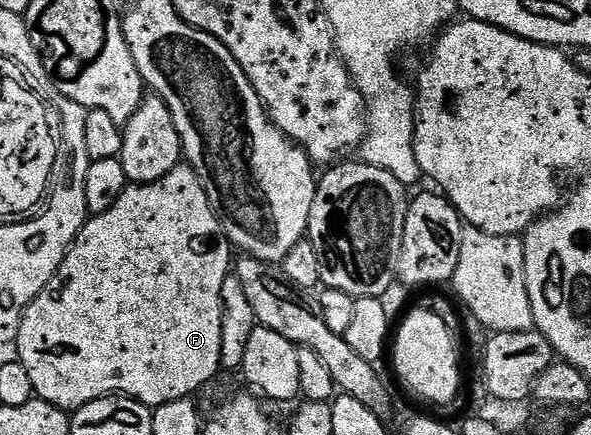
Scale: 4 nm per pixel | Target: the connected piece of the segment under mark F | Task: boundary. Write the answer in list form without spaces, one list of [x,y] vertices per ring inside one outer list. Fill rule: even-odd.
[[[180,164],[177,168],[173,168],[173,172],[166,174],[161,180],[156,182],[145,182],[142,184],[128,185],[123,191],[121,197],[117,200],[117,204],[113,204],[113,208],[109,208],[109,212],[104,214],[96,214],[88,217],[83,223],[83,229],[76,236],[75,242],[71,245],[66,256],[63,258],[63,263],[57,268],[57,272],[53,276],[53,280],[49,280],[49,284],[37,297],[27,305],[27,309],[23,312],[23,320],[19,323],[19,336],[17,339],[17,347],[19,346],[19,354],[17,361],[23,365],[25,372],[29,372],[29,380],[33,380],[33,388],[36,395],[43,398],[49,404],[59,406],[62,410],[74,412],[80,410],[85,404],[89,404],[98,398],[105,398],[108,394],[118,394],[129,398],[137,399],[141,404],[152,408],[159,405],[168,404],[169,401],[179,400],[181,398],[191,398],[195,396],[202,386],[207,386],[215,378],[215,373],[220,373],[223,361],[221,360],[221,312],[223,305],[221,304],[221,284],[225,284],[225,280],[229,277],[233,270],[233,247],[227,240],[227,233],[223,231],[223,225],[219,223],[219,217],[215,214],[215,209],[209,204],[209,196],[205,192],[205,188],[201,184],[201,180],[197,176],[197,172],[191,166]]]

